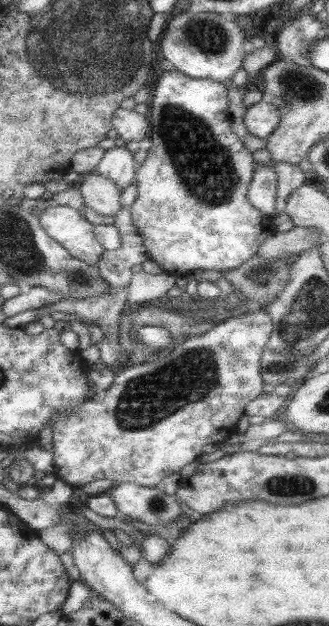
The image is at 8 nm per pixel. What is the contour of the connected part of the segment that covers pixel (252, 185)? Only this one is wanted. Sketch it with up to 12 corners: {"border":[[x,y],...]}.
{"border":[[255,163],[246,199],[273,217],[274,170]]}

